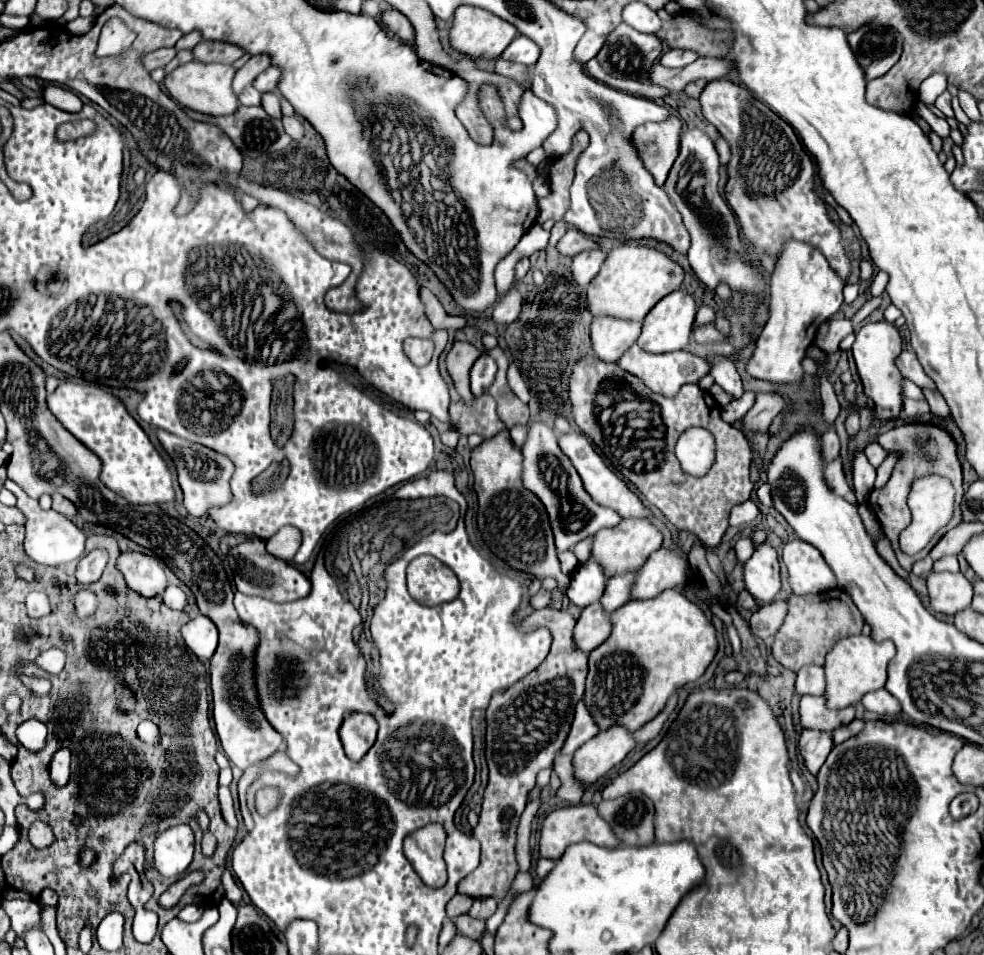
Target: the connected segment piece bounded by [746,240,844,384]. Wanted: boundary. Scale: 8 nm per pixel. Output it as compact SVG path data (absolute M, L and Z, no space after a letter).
M786 240L786 244L782 244L782 252L776 256L776 266L774 266L774 272L770 276L770 320L766 322L764 330L760 332L760 336L756 340L756 350L746 366L748 374L754 378L776 382L776 384L798 382L802 378L802 364L800 362L804 358L806 348L812 344L818 326L824 320L830 320L832 314L836 314L844 302L842 288L844 288L844 282L830 268L830 264L822 256L822 252L810 248L810 244L802 244L798 240Z

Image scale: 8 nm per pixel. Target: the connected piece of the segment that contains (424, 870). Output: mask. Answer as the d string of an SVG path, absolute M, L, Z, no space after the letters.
M426 824L426 828L418 828L418 832L412 832L404 840L404 856L410 860L422 882L432 888L443 887L447 881L443 859L446 837L442 824Z

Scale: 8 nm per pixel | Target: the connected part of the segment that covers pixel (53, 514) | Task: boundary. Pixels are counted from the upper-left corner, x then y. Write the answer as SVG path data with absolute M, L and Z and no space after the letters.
M6 480L6 488L16 494L18 498L18 508L26 514L26 540L24 540L24 554L34 562L34 564L44 564L44 566L60 566L72 560L78 560L84 552L84 542L86 536L80 528L76 528L66 516L58 514L56 510L42 510L38 506L38 500L26 496L12 480Z

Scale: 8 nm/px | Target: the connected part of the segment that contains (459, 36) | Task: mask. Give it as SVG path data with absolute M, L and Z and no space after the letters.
M460 6L454 14L454 24L450 28L450 44L454 50L474 58L474 60L496 60L502 56L502 52L508 48L508 44L518 36L518 30L498 18L496 14L476 8L476 6Z

